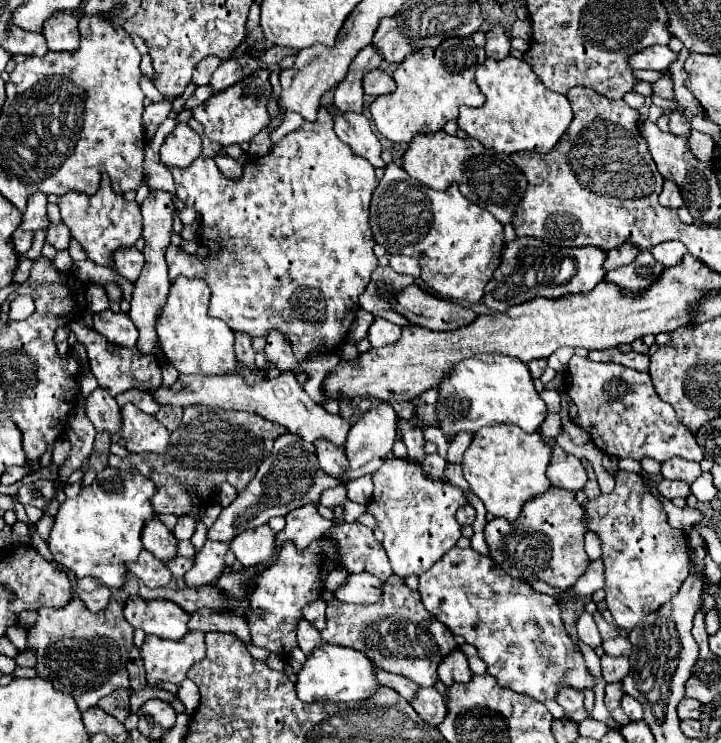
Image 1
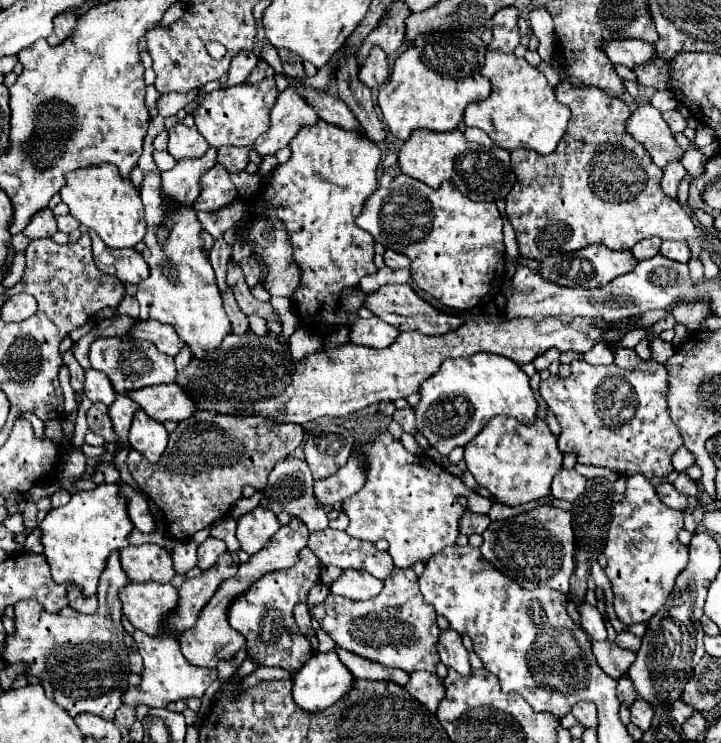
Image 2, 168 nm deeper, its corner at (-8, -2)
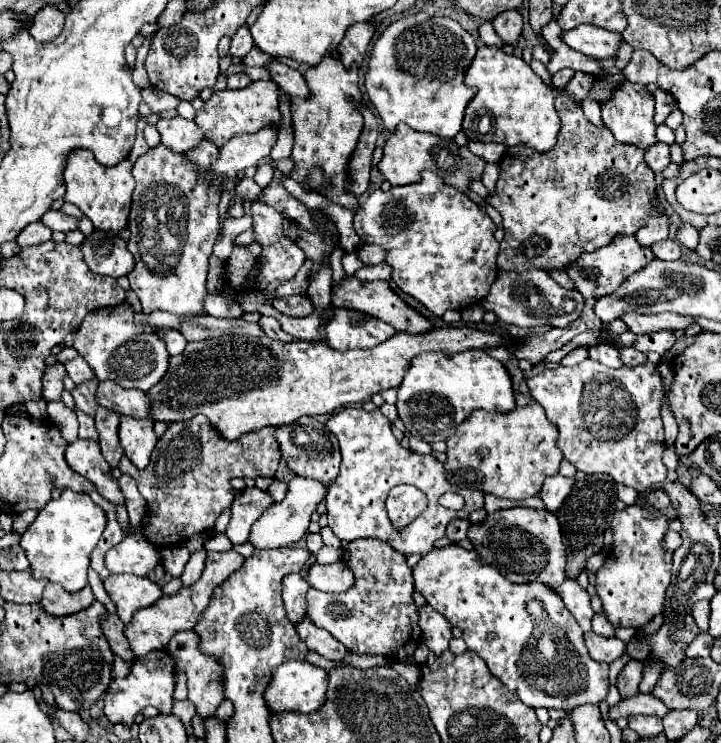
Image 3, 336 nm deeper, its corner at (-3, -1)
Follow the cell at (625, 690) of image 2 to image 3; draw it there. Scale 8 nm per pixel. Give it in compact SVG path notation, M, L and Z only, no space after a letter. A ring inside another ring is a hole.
M630 660L622 668L622 672L618 674L618 682L616 682L622 698L628 698L628 694L638 694L638 684L642 680L642 670L644 670L644 664L640 660Z

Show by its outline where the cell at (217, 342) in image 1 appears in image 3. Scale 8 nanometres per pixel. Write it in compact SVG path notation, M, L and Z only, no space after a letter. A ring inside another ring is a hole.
M266 126L254 134L236 134L220 150L206 174L198 172L198 164L186 154L174 152L164 144L150 148L134 162L136 188L128 216L128 250L134 256L134 270L128 274L130 288L136 292L142 312L166 310L176 316L202 314L202 298L206 296L206 274L212 246L220 232L220 194L222 180L230 180L242 168L256 166L260 158L270 156L278 132Z

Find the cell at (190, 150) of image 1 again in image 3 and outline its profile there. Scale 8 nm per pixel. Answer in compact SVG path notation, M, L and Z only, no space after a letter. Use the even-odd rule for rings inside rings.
M182 116L160 118L156 122L156 130L160 132L162 144L168 146L170 150L176 150L176 152L188 152L188 150L196 148L204 138L204 134L196 126L196 122L184 120Z

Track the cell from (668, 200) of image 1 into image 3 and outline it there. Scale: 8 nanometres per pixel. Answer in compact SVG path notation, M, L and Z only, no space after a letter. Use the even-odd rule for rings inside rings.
M662 142L652 144L650 148L646 148L644 160L652 168L654 174L660 174L670 164L670 146L662 144Z

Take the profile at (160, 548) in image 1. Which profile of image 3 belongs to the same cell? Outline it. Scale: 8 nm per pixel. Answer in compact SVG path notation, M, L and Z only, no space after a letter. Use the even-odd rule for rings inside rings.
M78 438L76 442L68 444L66 462L76 474L90 480L98 494L108 498L112 504L124 504L118 480L112 476L108 462L104 462L104 456L100 454L100 446L96 440Z

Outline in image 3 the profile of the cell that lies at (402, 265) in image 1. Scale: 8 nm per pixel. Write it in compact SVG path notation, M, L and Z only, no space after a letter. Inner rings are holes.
M362 244L362 246L358 246L356 254L358 254L358 258L360 258L364 264L368 264L368 266L384 262L384 252L380 250L380 246L374 246L374 244Z

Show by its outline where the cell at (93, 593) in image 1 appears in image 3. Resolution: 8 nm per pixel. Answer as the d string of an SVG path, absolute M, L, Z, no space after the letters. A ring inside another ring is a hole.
M48 582L44 588L40 606L50 616L68 616L68 614L76 614L76 612L88 608L92 602L94 602L94 594L92 594L90 586L86 586L80 592L70 594L62 586Z

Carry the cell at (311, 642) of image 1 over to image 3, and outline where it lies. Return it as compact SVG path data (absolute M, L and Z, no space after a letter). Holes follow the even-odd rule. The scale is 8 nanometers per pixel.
M288 574L282 580L282 598L284 606L288 612L288 618L296 624L300 618L306 616L306 592L308 592L308 582L300 574Z

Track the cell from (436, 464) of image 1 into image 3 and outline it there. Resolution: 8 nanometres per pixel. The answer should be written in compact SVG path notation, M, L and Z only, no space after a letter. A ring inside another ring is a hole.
M466 350L460 354L444 354L444 352L416 354L396 392L398 392L396 410L406 430L412 436L418 436L426 442L448 440L456 432L456 426L460 426L460 422L464 422L464 418L468 418L472 410L482 408L482 410L508 412L514 408L514 390L512 390L512 382L504 364L488 356L484 350Z

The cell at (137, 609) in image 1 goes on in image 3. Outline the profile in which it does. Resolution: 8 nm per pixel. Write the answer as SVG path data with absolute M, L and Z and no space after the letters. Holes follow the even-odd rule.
M110 574L104 580L104 588L116 604L116 614L124 624L132 620L132 614L138 608L148 608L162 596L160 586L142 576Z

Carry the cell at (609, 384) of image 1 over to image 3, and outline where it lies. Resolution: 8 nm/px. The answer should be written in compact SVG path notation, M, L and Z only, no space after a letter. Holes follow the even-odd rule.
M584 360L572 368L542 370L528 380L530 394L546 410L548 418L558 426L558 446L564 458L586 474L610 474L618 484L632 486L636 492L644 492L654 484L664 482L666 466L662 462L664 452L664 428L660 420L660 406L664 398L662 378L656 364L646 362L634 368L608 368L596 360Z

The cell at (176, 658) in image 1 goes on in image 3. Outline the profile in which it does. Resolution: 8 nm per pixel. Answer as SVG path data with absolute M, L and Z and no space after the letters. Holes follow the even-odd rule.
M154 650L152 654L146 654L144 658L136 658L134 666L126 678L110 682L110 686L104 694L104 716L112 724L122 722L122 724L132 726L138 712L144 710L146 706L154 706L162 714L170 714L172 702L174 702L174 698L172 698L174 684L176 684L174 662L166 650Z

